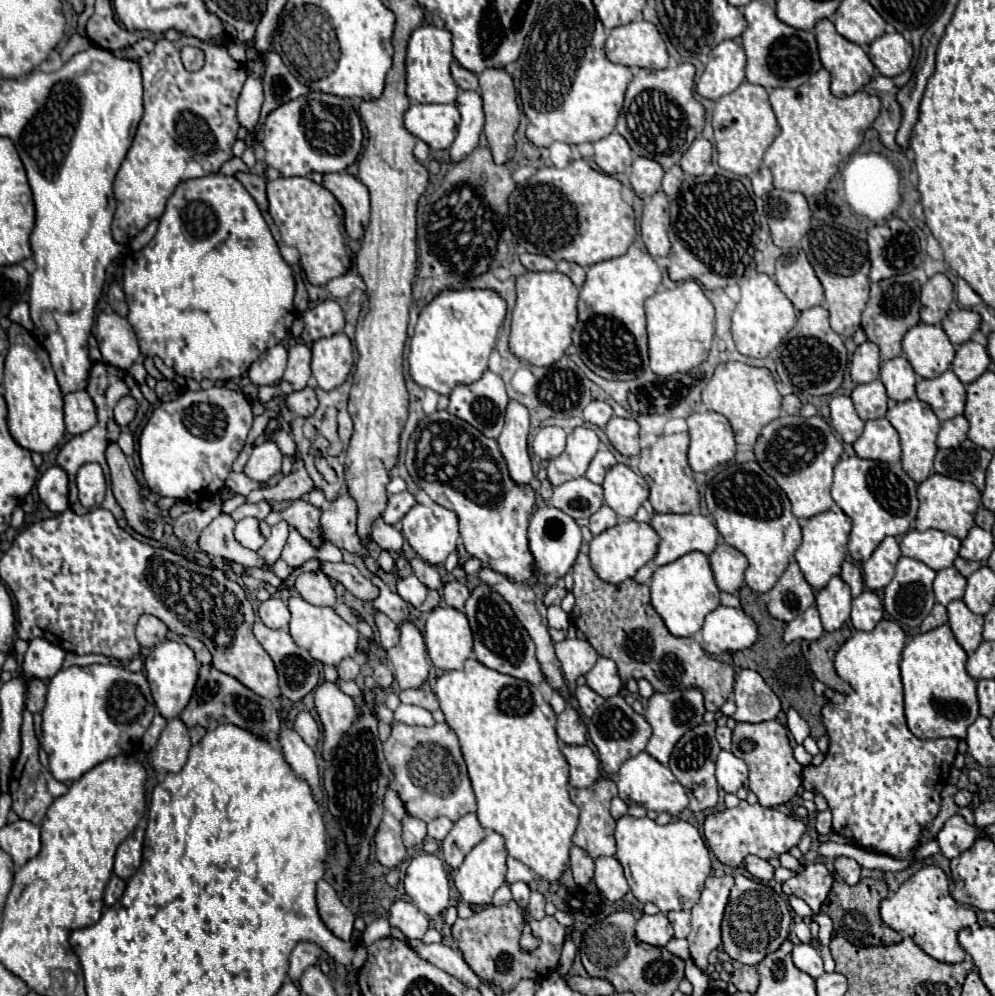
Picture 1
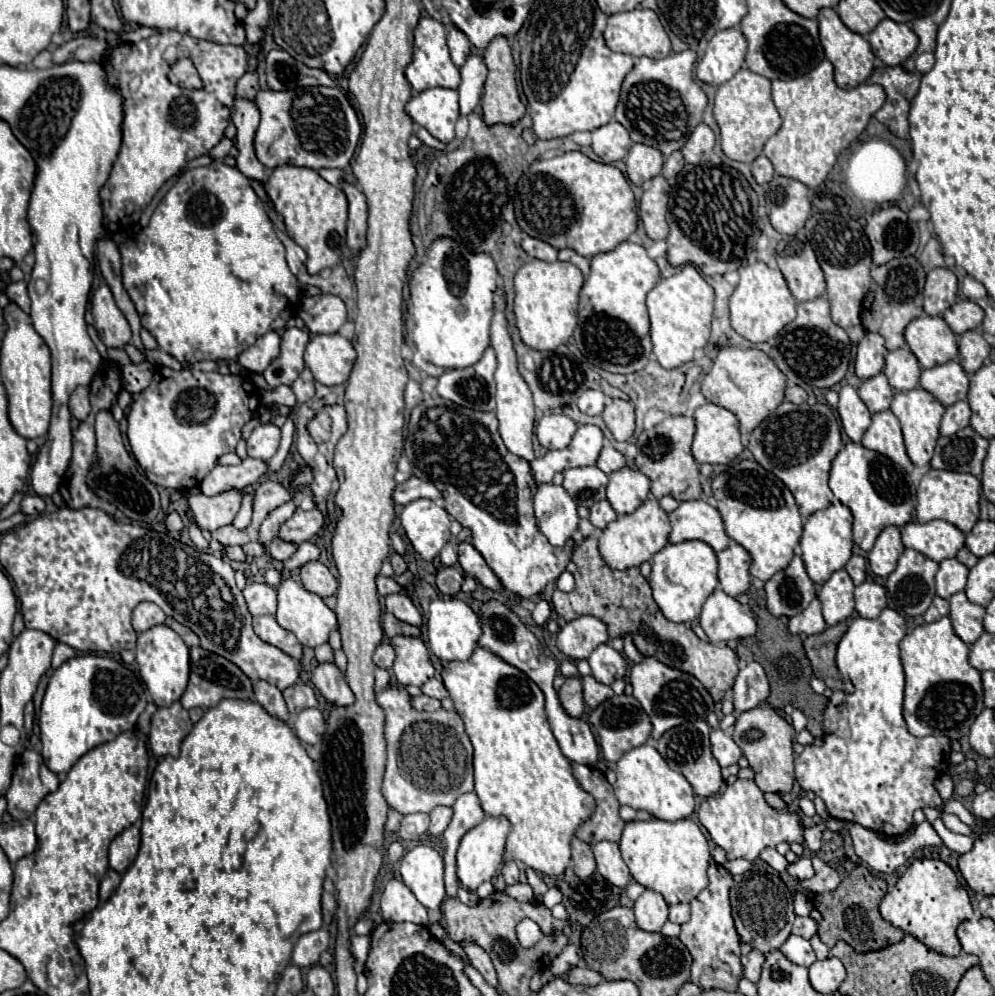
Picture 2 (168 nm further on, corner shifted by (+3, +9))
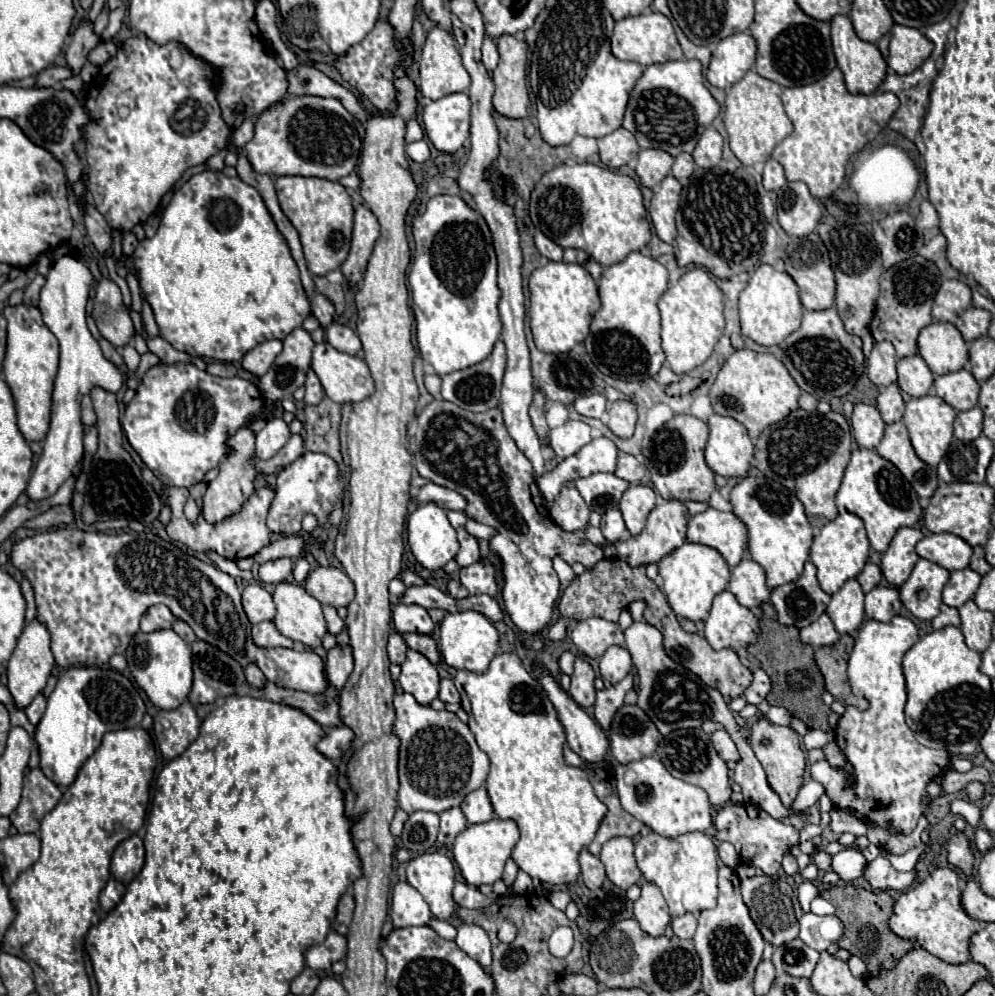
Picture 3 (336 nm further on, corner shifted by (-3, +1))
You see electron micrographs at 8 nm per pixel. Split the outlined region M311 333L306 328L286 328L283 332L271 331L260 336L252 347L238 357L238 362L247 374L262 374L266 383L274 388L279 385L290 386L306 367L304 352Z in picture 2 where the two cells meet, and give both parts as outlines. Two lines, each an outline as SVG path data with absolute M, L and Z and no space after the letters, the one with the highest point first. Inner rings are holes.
M286 328L281 332L281 352L273 363L263 371L266 383L274 388L279 385L290 386L306 367L304 352L311 333L306 328Z
M271 331L260 336L252 347L238 357L238 362L247 374L262 374L281 352L281 332Z

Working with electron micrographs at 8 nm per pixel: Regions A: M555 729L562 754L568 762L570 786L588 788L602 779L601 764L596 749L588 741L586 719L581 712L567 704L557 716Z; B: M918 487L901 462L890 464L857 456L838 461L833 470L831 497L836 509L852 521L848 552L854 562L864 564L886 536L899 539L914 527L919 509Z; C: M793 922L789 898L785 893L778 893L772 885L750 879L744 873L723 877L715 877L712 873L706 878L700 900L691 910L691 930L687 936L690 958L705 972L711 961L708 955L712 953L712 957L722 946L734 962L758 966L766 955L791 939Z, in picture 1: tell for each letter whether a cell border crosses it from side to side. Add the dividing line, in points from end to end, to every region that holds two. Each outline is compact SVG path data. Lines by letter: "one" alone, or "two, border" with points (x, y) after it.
A: two, border (560, 743), (562, 741), (567, 744), (588, 743)
B: one
C: two, border (733, 876), (734, 881), (721, 920), (721, 945)

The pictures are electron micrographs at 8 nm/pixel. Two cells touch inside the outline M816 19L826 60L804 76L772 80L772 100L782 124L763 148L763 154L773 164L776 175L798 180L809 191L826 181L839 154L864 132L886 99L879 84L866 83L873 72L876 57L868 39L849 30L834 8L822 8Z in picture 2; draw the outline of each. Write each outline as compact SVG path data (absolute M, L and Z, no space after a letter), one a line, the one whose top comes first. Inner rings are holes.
M822 8L816 17L818 22L819 39L824 50L825 59L834 68L834 79L839 88L855 88L866 83L874 69L875 55L866 37L849 30L837 15L834 8Z
M822 60L804 76L772 80L771 92L782 124L779 131L765 142L763 154L773 164L776 175L798 180L809 191L826 181L839 154L864 132L886 99L885 91L879 84L863 83L855 88L839 88L829 60Z

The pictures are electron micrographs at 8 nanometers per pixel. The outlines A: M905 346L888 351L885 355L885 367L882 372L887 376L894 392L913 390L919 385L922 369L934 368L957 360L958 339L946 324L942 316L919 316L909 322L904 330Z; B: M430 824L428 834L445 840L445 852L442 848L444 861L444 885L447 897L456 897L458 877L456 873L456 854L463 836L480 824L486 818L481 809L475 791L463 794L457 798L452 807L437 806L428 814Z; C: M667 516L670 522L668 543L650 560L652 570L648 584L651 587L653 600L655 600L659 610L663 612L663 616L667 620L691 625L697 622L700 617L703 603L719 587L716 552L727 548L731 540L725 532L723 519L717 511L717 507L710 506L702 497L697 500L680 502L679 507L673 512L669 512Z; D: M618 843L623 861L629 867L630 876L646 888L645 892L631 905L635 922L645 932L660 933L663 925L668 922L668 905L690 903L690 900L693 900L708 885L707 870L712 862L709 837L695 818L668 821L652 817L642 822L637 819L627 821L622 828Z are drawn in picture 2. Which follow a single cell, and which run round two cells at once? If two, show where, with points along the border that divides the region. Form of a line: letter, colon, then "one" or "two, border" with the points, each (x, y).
A: two, border (907, 344), (907, 347), (922, 368)
B: two, border (452, 807), (452, 815), (440, 838)
C: two, border (668, 543), (699, 539), (704, 541), (715, 553)
D: two, border (646, 889), (648, 888), (658, 893), (667, 905)

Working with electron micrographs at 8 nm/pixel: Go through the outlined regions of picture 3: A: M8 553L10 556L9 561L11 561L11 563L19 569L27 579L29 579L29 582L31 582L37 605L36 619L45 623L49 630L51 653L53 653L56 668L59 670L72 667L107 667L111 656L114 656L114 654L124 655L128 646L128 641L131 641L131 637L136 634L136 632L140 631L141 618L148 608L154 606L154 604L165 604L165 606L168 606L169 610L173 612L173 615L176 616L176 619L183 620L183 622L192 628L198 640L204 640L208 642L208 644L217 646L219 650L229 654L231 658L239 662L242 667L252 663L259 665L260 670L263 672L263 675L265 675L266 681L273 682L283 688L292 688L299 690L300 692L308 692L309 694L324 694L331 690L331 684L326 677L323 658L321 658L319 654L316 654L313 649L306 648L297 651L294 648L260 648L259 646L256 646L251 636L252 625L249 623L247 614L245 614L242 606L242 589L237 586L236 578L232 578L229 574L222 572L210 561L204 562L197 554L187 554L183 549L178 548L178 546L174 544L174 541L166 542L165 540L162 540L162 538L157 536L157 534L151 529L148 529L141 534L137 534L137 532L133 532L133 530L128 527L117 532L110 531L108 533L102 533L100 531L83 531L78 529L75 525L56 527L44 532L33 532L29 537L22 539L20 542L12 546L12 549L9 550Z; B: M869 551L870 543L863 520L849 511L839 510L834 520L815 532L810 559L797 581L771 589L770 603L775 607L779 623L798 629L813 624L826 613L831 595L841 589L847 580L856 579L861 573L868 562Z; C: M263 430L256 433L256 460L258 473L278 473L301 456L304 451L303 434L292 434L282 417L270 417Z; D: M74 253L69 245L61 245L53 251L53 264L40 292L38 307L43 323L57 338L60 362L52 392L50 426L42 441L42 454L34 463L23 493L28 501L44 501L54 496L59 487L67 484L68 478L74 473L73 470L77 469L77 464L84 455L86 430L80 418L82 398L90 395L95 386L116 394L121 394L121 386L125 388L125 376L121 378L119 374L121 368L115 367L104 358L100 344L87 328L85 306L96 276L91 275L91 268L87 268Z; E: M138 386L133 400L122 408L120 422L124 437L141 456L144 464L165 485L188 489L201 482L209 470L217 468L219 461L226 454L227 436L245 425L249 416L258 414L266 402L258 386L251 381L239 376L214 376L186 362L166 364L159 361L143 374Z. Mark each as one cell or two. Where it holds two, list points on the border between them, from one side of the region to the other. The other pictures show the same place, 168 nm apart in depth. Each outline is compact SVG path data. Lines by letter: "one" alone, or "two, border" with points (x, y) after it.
A: one
B: two, border (810, 560), (815, 567), (816, 579), (819, 585), (830, 595)
C: two, border (292, 434), (270, 458), (265, 460), (256, 459)
D: one
E: one

